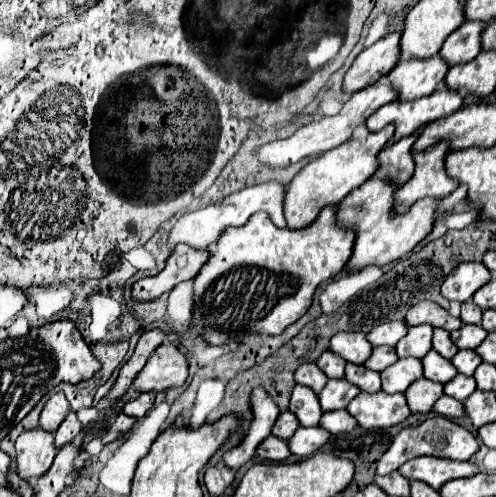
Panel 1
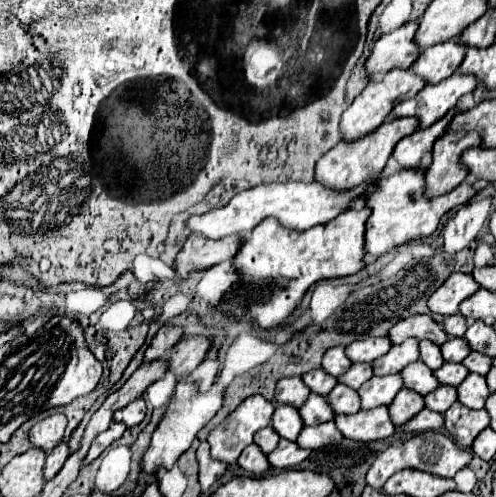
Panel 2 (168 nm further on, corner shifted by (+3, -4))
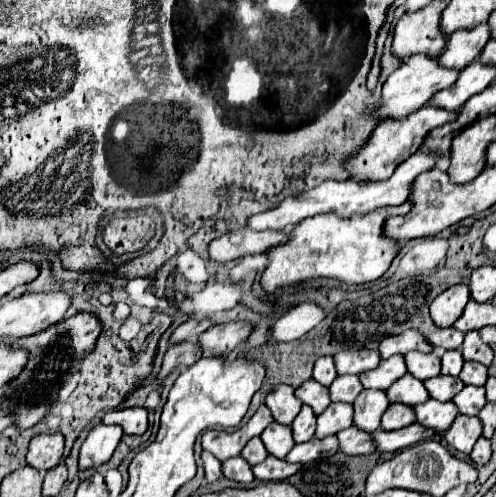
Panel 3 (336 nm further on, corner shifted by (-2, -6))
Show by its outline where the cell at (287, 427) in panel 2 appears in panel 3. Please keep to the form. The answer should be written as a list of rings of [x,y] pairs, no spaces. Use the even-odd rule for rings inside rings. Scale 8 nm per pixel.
[[[277,422],[267,426],[261,438],[267,452],[275,458],[285,458],[285,454],[295,446],[295,442],[291,442],[291,426],[279,426]]]

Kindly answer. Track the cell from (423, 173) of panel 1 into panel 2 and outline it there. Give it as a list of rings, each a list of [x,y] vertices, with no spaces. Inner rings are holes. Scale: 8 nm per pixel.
[[[476,132],[444,134],[434,142],[432,164],[424,170],[426,198],[450,192],[464,182],[468,172],[460,166],[460,152],[470,146],[480,146],[480,136]]]

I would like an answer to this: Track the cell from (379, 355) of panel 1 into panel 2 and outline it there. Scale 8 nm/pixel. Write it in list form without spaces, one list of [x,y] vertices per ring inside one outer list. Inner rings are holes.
[[[356,362],[356,364],[352,364],[352,368],[346,374],[342,374],[338,378],[338,382],[344,382],[344,384],[348,384],[348,386],[358,390],[366,380],[372,378],[372,374],[374,372],[372,372],[372,364],[370,362]]]

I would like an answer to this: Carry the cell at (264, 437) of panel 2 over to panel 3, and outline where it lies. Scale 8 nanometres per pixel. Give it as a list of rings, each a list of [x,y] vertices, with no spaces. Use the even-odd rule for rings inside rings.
[[[251,438],[251,440],[245,444],[245,448],[243,448],[243,452],[241,452],[241,458],[245,458],[251,466],[263,462],[263,460],[267,458],[267,450],[263,450],[261,438]]]

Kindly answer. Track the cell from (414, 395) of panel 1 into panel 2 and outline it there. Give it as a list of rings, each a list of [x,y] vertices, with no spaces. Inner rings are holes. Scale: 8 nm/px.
[[[402,388],[394,398],[394,402],[390,404],[390,416],[396,426],[402,426],[408,420],[412,420],[412,416],[418,414],[422,408],[424,408],[424,396],[420,396],[410,388]]]

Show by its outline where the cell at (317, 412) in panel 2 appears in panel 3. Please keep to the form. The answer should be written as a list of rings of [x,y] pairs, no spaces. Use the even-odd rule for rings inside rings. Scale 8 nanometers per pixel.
[[[303,406],[301,412],[297,414],[297,418],[293,420],[293,426],[291,426],[293,440],[297,444],[307,442],[307,440],[313,438],[313,434],[315,434],[315,420],[317,420],[317,416],[313,416],[311,410],[307,410],[307,406]]]

